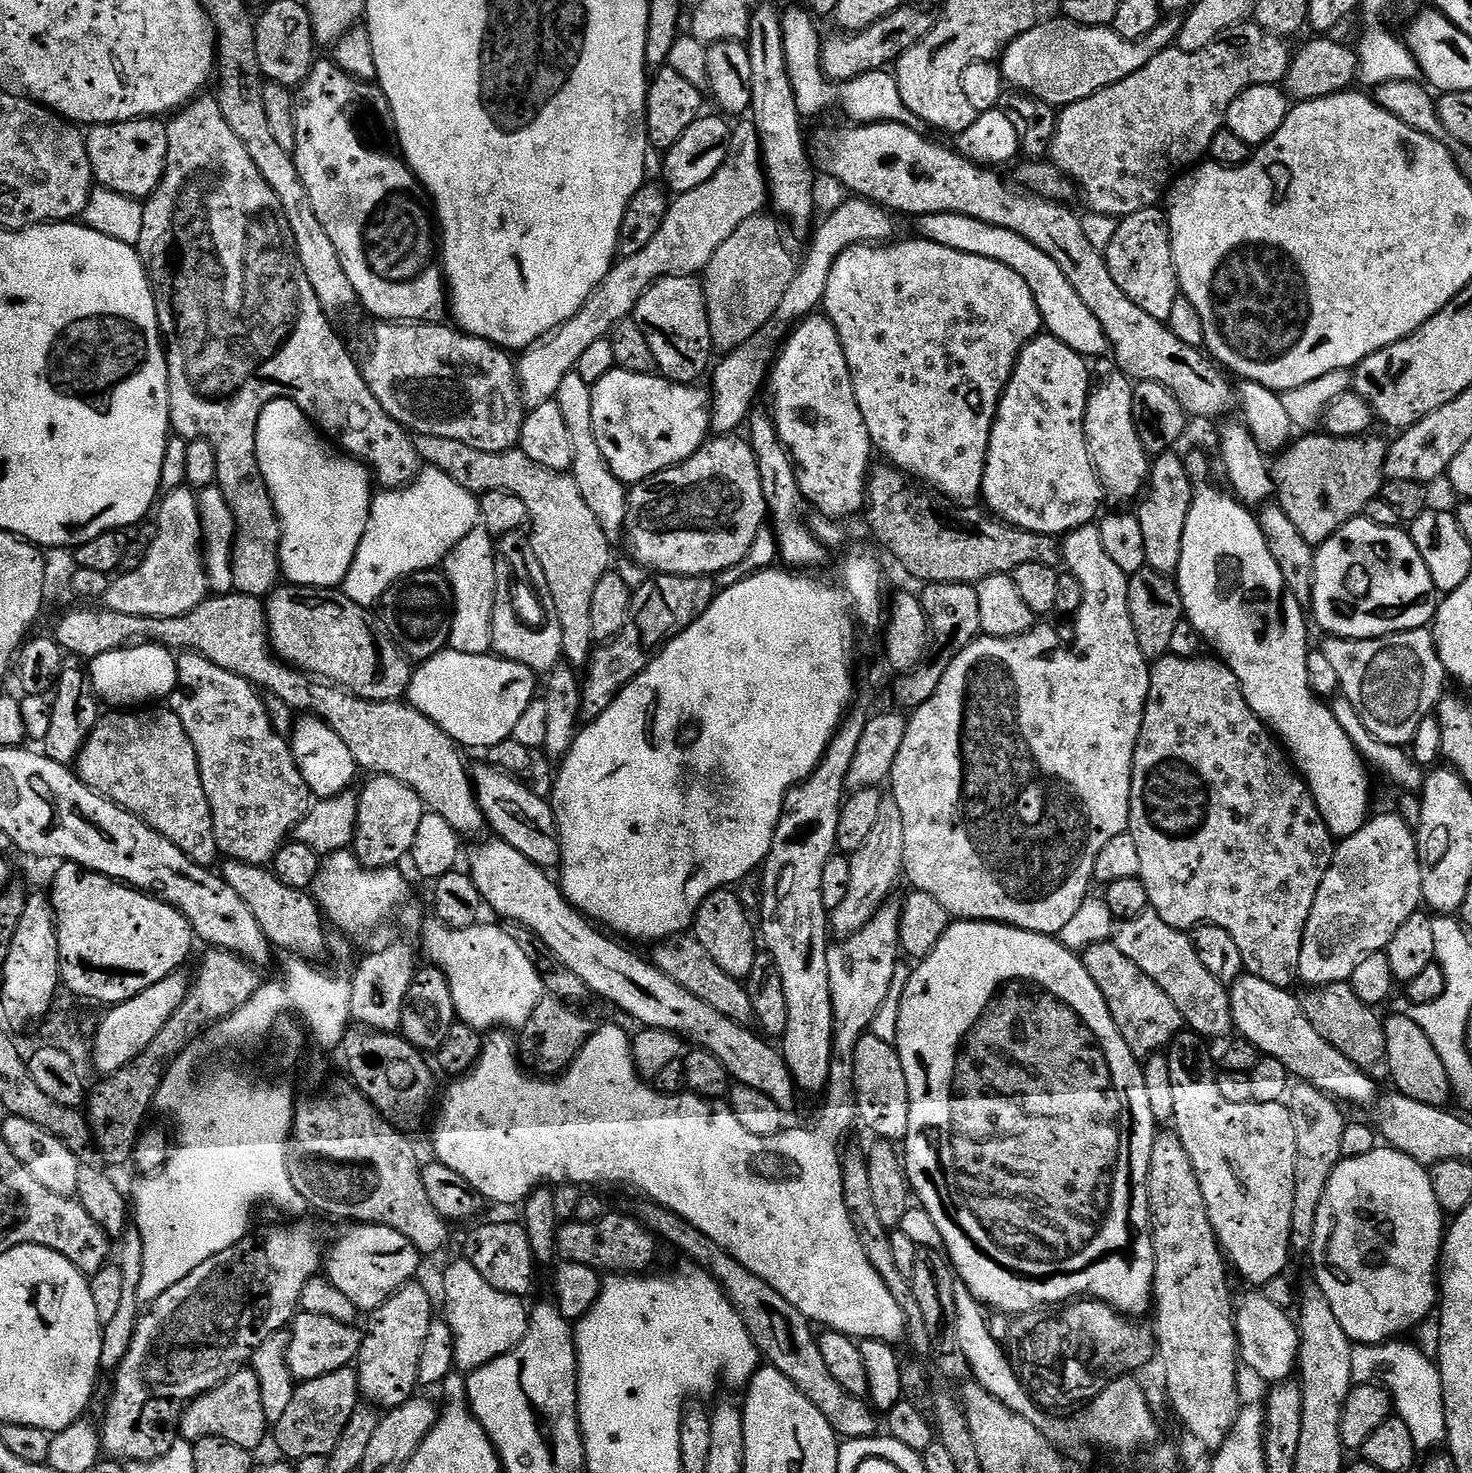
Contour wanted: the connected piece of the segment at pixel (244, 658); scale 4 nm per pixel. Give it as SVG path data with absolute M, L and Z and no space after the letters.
M235 590L226 596L209 595L207 600L202 601L194 610L182 614L178 618L162 618L161 616L135 616L134 614L118 614L114 610L103 606L76 606L73 612L68 612L56 624L54 638L60 643L68 656L79 656L85 662L91 662L98 658L98 654L110 654L110 650L119 648L131 648L137 644L160 644L164 648L170 648L177 653L197 652L200 656L216 666L222 666L222 670L230 670L230 674L238 674L246 678L257 689L265 693L277 695L286 702L286 706L300 714L311 714L324 720L350 746L350 754L354 754L357 765L365 768L365 773L378 776L398 778L398 782L406 782L422 798L425 809L434 814L442 814L450 826L461 834L467 832L485 831L484 815L476 801L476 790L472 786L469 765L464 765L460 757L461 749L455 740L452 740L440 729L426 714L422 714L417 708L413 708L407 702L399 700L387 700L386 702L374 702L373 700L360 700L344 688L337 688L335 684L329 684L317 677L309 676L307 672L293 668L292 665L281 660L272 650L272 642L268 638L268 613L266 604L259 596L247 596Z

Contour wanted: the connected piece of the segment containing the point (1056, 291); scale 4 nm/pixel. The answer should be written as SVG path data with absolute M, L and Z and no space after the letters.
M926 214L915 217L914 224L923 239L938 246L962 250L962 254L978 254L978 258L990 258L994 262L1002 262L1002 266L1010 266L1010 270L1014 270L1014 274L1020 275L1026 286L1030 286L1030 294L1034 294L1034 302L1038 302L1040 322L1047 335L1058 338L1058 342L1070 346L1070 350L1085 358L1109 355L1108 339L1098 318L1094 318L1086 302L1082 302L1074 286L1070 286L1061 268L1046 253L1038 250L1034 242L1026 242L1026 238L1022 238L1022 234L1014 234L1014 230L1002 230L1002 226L990 226L990 222L978 222L978 218L964 214Z

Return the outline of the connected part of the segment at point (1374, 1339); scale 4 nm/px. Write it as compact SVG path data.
M1377 1146L1370 1154L1362 1154L1362 1158L1341 1159L1334 1174L1330 1174L1330 1182L1326 1182L1326 1194L1322 1194L1322 1202L1318 1205L1318 1222L1314 1222L1310 1257L1312 1256L1312 1268L1316 1271L1314 1282L1322 1290L1322 1294L1326 1294L1326 1302L1330 1302L1330 1307L1334 1309L1334 1318L1338 1318L1342 1330L1346 1330L1353 1345L1395 1341L1403 1337L1400 1336L1403 1332L1418 1327L1431 1312L1433 1315L1438 1304L1438 1269L1445 1235L1446 1213L1438 1206L1438 1198L1434 1198L1432 1177L1425 1165L1414 1162L1414 1158L1387 1146Z

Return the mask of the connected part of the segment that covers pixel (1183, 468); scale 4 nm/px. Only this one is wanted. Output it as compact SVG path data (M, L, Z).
M1169 450L1151 461L1146 495L1139 501L1138 509L1142 539L1146 541L1146 565L1170 577L1175 577L1182 562L1182 534L1186 530L1186 518L1194 495L1194 481L1188 475L1185 457L1176 454Z

